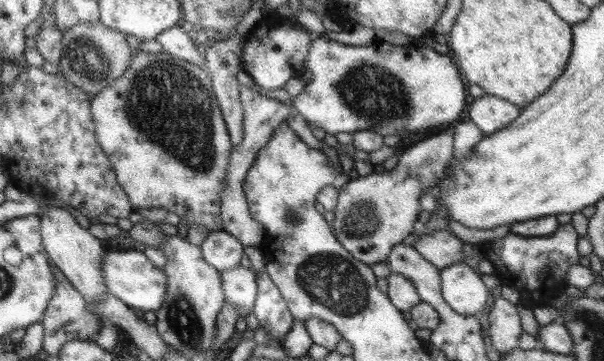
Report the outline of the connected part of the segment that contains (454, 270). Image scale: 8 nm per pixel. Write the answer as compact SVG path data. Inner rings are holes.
M454 262L451 266L440 270L443 298L457 314L478 316L487 306L487 298L489 298L491 291L481 280L481 275L464 262Z

